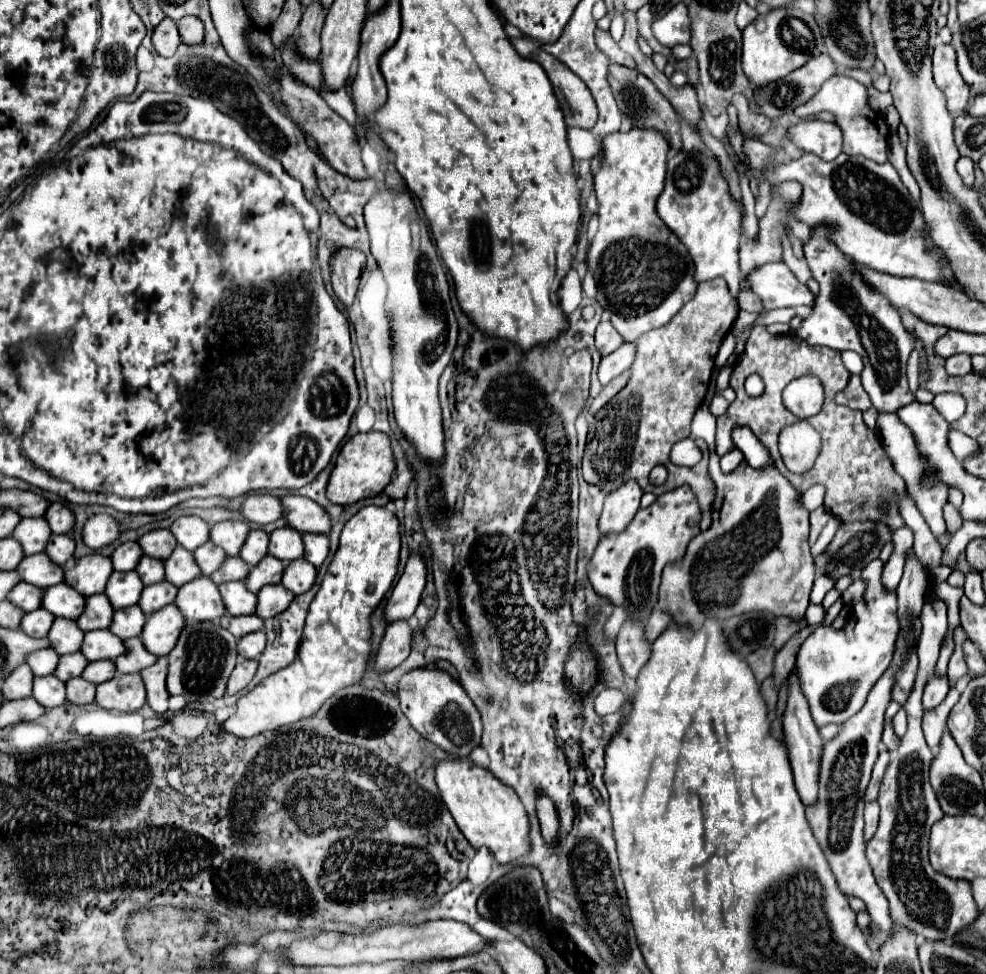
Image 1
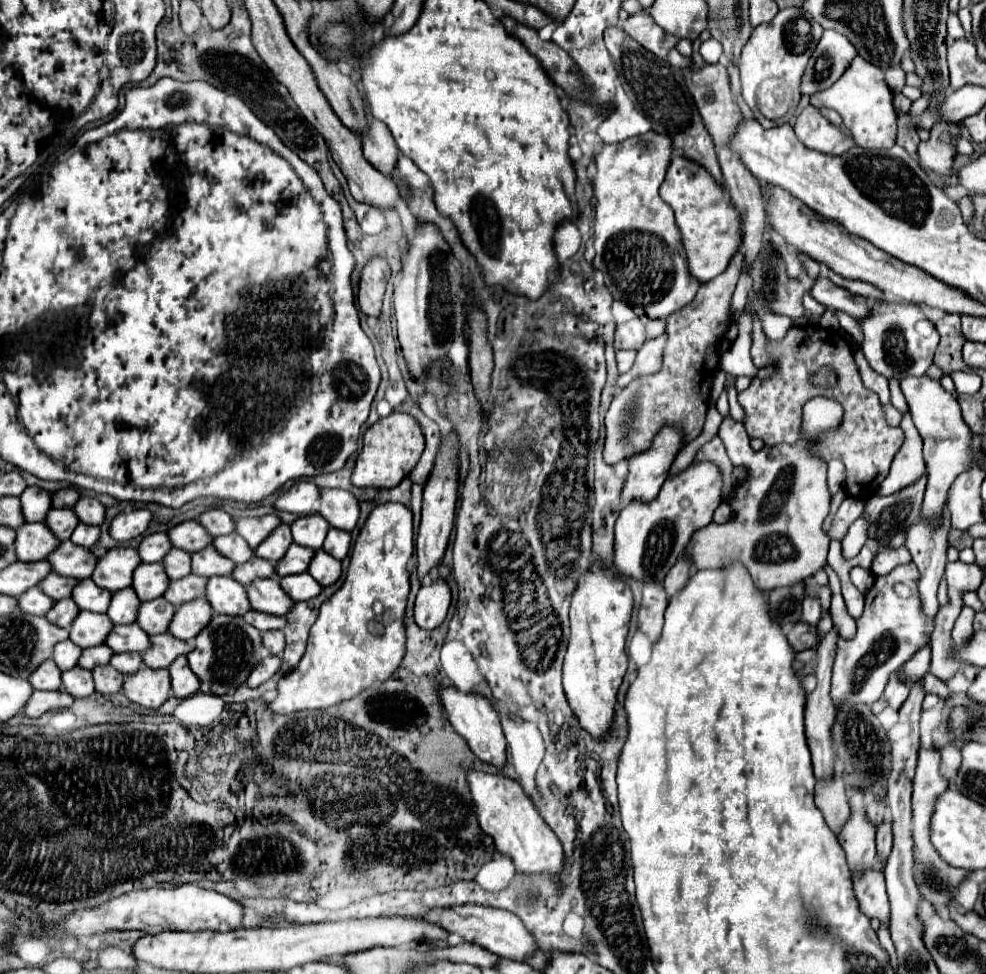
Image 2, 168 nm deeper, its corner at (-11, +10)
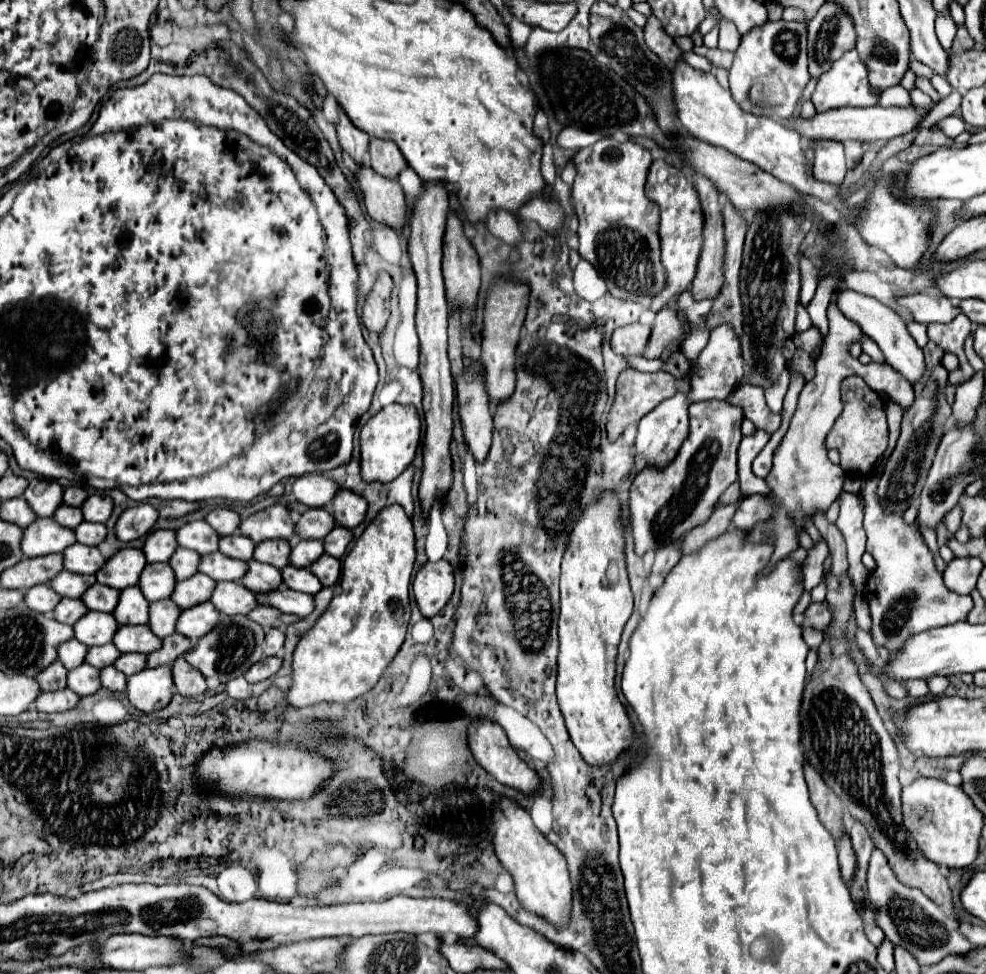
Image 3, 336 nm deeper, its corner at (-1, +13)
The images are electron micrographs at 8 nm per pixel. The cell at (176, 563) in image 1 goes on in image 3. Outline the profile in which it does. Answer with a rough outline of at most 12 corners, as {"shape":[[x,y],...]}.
{"shape":[[220,551],[204,555],[198,569],[214,581],[240,581],[248,563]]}

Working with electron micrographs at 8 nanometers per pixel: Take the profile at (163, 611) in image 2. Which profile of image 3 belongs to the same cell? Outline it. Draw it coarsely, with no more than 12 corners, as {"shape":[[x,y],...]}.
{"shape":[[170,599],[150,605],[150,629],[158,637],[176,631],[180,607]]}

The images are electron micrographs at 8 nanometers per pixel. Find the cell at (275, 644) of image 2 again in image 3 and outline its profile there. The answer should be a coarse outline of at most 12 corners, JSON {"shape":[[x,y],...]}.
{"shape":[[268,629],[266,655],[278,655],[284,647],[284,631]]}

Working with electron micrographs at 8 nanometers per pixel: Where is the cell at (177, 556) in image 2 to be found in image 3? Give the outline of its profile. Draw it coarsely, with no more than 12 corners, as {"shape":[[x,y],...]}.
{"shape":[[184,547],[170,559],[176,579],[198,573],[202,555]]}

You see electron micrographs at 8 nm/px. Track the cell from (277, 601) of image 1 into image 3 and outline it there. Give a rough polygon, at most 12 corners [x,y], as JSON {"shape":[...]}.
{"shape":[[304,567],[282,569],[284,585],[316,595],[322,583]]}

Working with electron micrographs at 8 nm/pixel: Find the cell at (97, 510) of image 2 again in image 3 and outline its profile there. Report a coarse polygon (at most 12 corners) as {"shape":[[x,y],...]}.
{"shape":[[90,495],[82,505],[86,521],[106,523],[114,501],[108,495]]}

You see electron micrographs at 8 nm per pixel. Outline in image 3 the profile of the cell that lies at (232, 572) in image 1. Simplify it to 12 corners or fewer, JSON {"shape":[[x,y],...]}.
{"shape":[[248,561],[242,585],[254,593],[268,593],[282,585],[276,567]]}

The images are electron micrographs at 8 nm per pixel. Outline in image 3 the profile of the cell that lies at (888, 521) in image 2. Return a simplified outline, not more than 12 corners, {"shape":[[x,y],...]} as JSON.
{"shape":[[944,351],[926,371],[904,411],[878,495],[886,511],[918,501],[952,409]]}

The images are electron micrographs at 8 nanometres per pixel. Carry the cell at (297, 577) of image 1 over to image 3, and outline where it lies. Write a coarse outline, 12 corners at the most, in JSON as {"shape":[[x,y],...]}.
{"shape":[[324,553],[310,569],[322,585],[340,577],[340,559]]}

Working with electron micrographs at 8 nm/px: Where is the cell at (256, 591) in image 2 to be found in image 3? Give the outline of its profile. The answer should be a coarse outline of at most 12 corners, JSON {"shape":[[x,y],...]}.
{"shape":[[288,587],[256,595],[258,603],[278,607],[282,613],[308,617],[314,595]]}

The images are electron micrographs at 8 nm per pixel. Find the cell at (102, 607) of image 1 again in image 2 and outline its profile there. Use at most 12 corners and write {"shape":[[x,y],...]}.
{"shape":[[132,588],[112,594],[106,616],[132,624],[140,600]]}

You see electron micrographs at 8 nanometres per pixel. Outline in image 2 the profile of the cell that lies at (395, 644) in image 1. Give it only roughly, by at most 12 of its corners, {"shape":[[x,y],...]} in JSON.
{"shape":[[442,578],[422,584],[414,622],[434,630],[446,618],[450,588]]}

